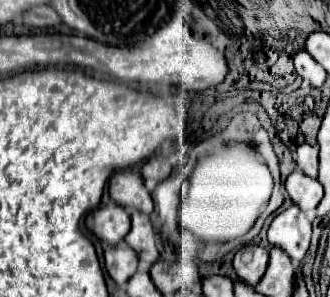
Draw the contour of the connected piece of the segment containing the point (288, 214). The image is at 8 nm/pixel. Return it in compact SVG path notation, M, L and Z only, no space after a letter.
M292 205L290 209L278 213L272 219L268 227L268 241L270 245L282 247L292 259L292 263L298 265L308 251L310 233L312 233L312 227L308 217L300 211L300 207Z

